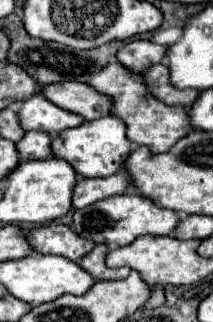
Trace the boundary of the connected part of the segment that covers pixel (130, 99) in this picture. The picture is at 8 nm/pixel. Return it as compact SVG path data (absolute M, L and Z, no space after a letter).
M111 61L107 67L95 73L87 81L87 85L111 99L109 113L113 117L119 117L127 125L127 139L135 145L149 147L153 155L165 153L189 133L189 129L185 129L185 107L165 107L155 97L149 97L149 93L145 93L145 85L141 85L141 75L129 73L117 61Z

